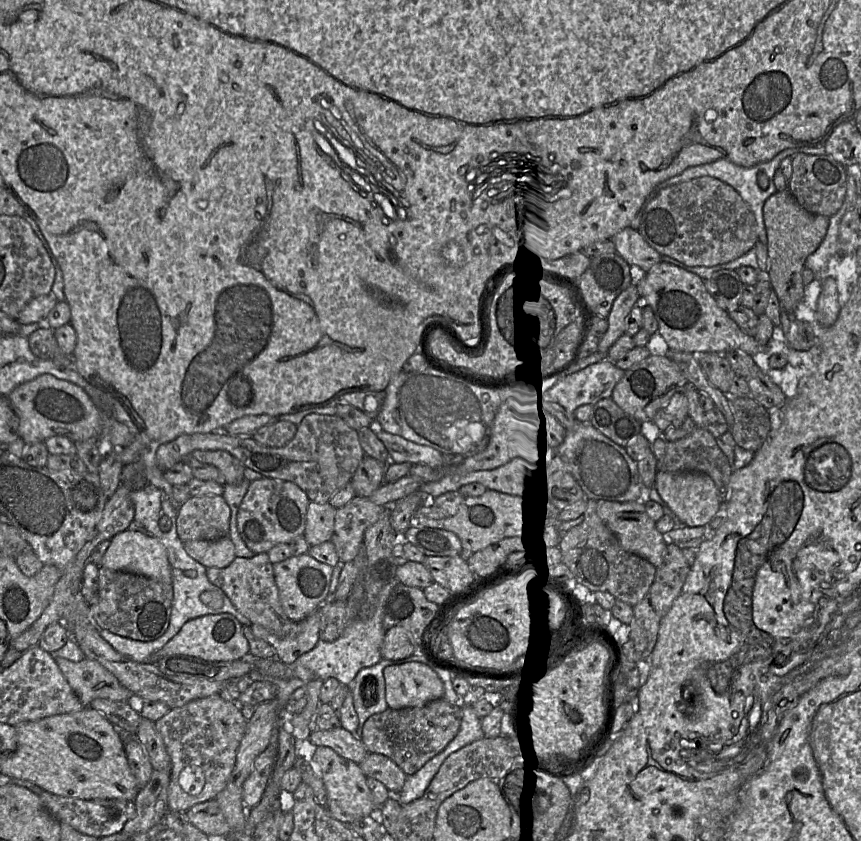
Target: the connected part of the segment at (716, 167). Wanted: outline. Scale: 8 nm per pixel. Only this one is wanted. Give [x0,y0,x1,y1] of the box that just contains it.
[657,146,826,244]

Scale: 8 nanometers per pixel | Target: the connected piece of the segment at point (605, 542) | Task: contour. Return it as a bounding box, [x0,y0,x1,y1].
[559,500,656,606]

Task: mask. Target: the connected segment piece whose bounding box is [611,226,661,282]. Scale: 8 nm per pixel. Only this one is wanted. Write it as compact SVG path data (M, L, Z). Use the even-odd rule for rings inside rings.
M630 226L619 231L611 240L616 253L632 267L632 282L661 262L660 253L644 240L638 230Z

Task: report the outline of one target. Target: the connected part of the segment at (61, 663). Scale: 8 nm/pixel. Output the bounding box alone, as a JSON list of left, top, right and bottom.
[54,657,133,707]

